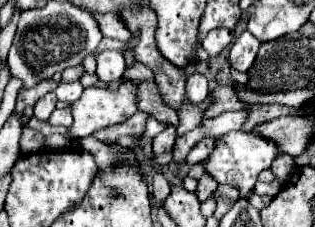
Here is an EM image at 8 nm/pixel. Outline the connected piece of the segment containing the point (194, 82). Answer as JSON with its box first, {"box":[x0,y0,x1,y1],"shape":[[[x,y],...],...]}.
{"box":[185,72,209,104],"shape":[[[199,72],[191,74],[187,78],[187,86],[185,86],[185,96],[191,104],[201,104],[205,102],[205,98],[209,96],[209,88],[207,88],[207,78]]]}

